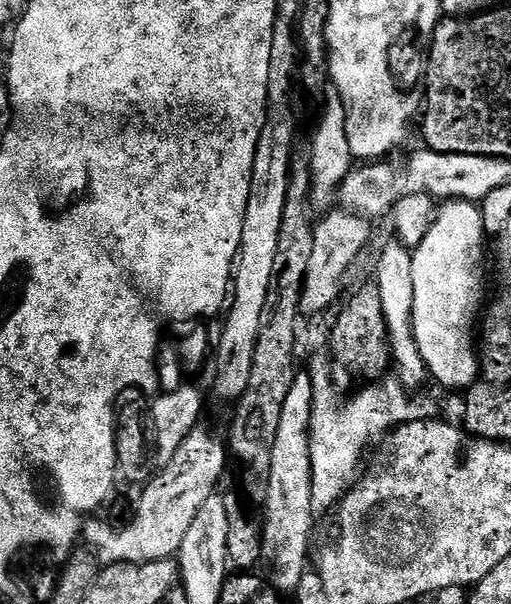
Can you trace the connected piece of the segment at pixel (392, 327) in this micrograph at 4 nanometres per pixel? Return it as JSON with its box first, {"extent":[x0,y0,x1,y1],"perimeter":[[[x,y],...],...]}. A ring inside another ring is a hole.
{"extent":[375,242,428,389],"perimeter":[[[399,242],[385,247],[375,268],[375,285],[378,288],[378,298],[381,300],[382,314],[385,316],[387,326],[387,339],[390,342],[391,356],[394,371],[400,382],[406,389],[421,385],[428,379],[427,367],[424,358],[420,354],[420,349],[412,332],[411,318],[413,306],[413,272],[412,272],[412,253],[408,247]]]}

